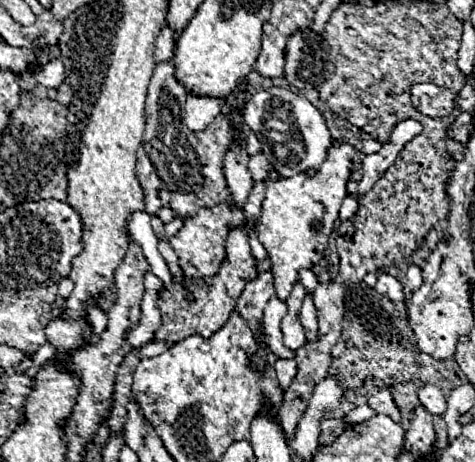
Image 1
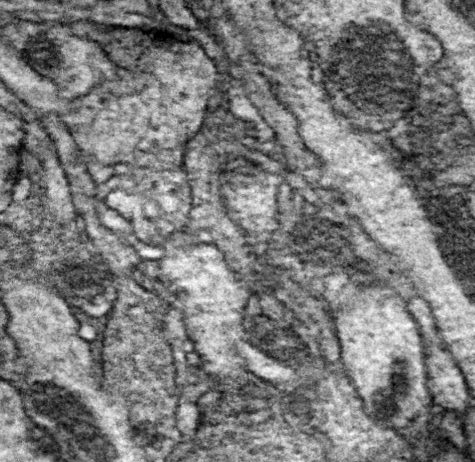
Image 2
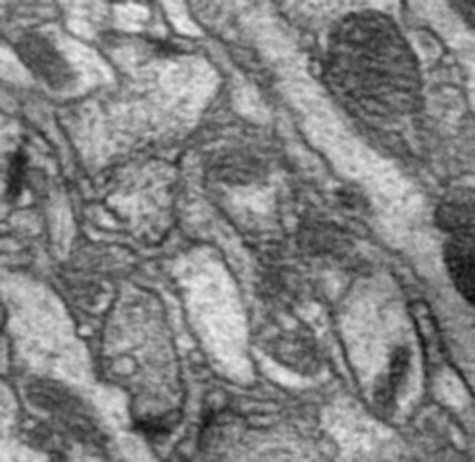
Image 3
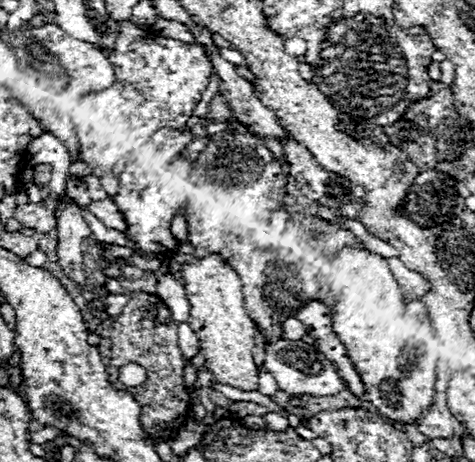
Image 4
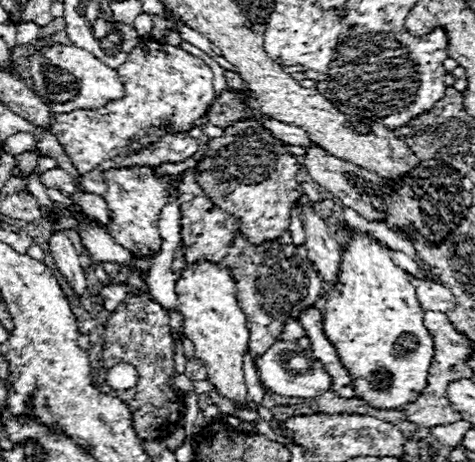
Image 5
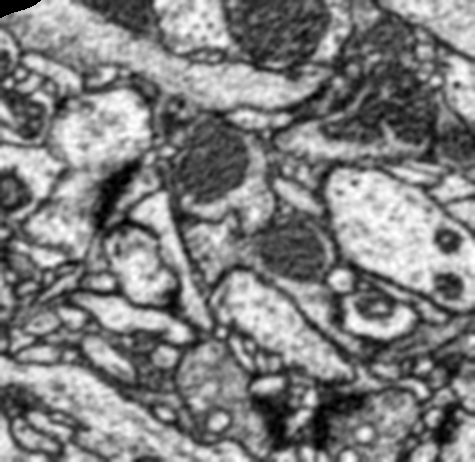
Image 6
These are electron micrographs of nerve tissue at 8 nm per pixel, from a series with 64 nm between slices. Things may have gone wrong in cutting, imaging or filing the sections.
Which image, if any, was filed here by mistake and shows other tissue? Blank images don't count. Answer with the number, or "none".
none

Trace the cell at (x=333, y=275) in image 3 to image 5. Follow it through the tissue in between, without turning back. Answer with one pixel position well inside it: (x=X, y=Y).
(x=322, y=248)

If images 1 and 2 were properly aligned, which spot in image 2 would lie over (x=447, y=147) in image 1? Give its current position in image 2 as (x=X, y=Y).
(x=145, y=433)

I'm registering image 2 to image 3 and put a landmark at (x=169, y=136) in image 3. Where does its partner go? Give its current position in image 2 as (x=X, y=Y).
(x=172, y=136)

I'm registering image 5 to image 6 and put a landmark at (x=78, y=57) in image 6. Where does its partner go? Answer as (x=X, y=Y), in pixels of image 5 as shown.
(x=180, y=11)

